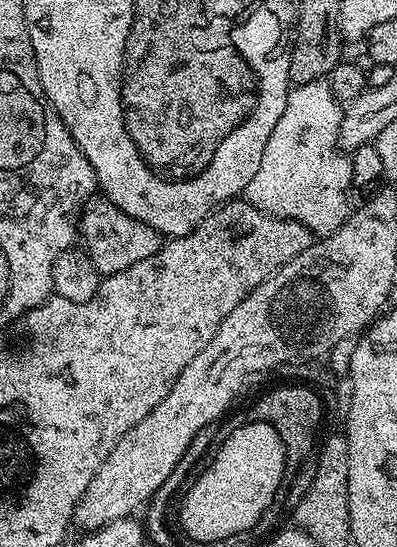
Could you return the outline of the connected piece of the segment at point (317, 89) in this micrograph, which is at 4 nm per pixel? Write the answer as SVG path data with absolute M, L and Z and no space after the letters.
M326 80L293 85L245 199L272 216L306 225L315 237L331 236L350 216L350 187L356 184L351 157L340 151L338 142L343 111Z

